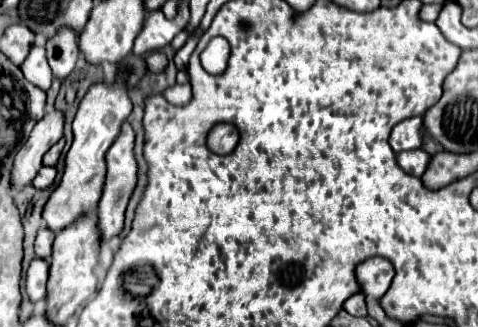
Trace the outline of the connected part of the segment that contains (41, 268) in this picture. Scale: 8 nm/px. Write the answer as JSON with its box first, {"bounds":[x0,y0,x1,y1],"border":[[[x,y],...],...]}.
{"bounds":[26,258,48,302],"border":[[[34,258],[30,262],[28,274],[26,274],[26,290],[32,302],[38,302],[46,296],[46,280],[48,280],[48,262],[44,258]]]}

